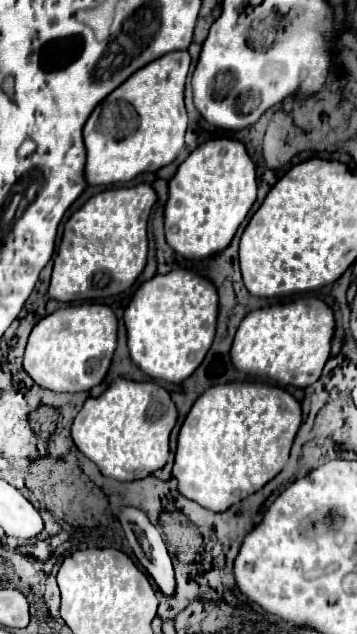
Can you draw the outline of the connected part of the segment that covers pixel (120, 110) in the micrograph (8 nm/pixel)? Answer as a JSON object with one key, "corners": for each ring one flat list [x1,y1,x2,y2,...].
{"corners":[[187,51,167,53,135,71,95,107,83,127,87,149,85,181,89,185,125,183,139,173,159,171,179,155,187,129,183,89,189,65,191,57]]}

